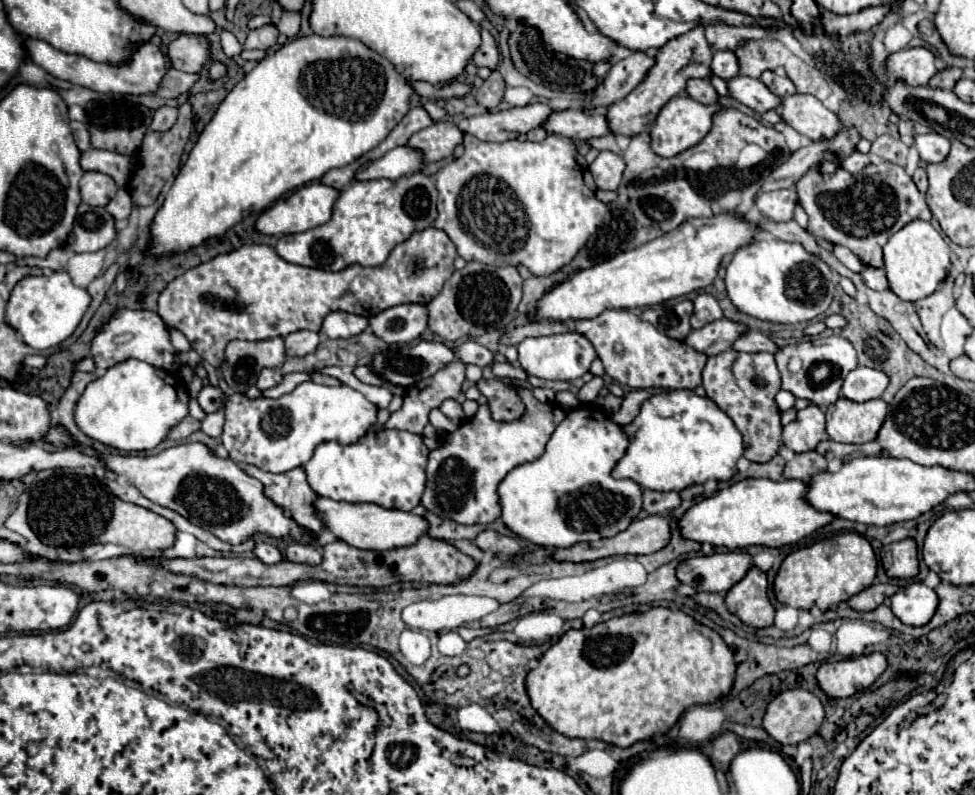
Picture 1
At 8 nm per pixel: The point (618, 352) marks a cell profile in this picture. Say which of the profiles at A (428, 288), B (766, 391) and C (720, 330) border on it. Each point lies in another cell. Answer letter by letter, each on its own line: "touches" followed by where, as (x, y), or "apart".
A: apart
B: touches (702, 370)
C: touches (695, 350)

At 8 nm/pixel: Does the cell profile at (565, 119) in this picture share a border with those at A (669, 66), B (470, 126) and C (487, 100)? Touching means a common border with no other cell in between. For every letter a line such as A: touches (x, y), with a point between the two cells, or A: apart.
A: touches (607, 123)
B: touches (547, 116)
C: apart

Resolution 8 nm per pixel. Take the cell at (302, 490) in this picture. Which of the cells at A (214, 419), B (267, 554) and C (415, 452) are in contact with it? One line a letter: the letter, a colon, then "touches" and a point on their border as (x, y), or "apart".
A: apart
B: apart
C: touches (309, 483)

